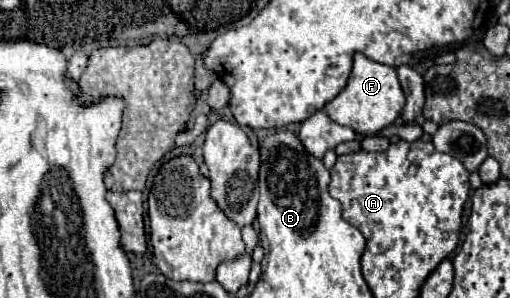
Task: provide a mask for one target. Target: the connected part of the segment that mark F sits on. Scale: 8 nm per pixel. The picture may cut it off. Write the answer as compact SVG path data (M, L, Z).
M354 54L354 66L350 72L350 80L346 88L324 106L324 112L338 124L350 126L358 134L376 134L382 128L390 126L404 108L404 92L400 88L396 70L386 64L378 64L364 54Z

